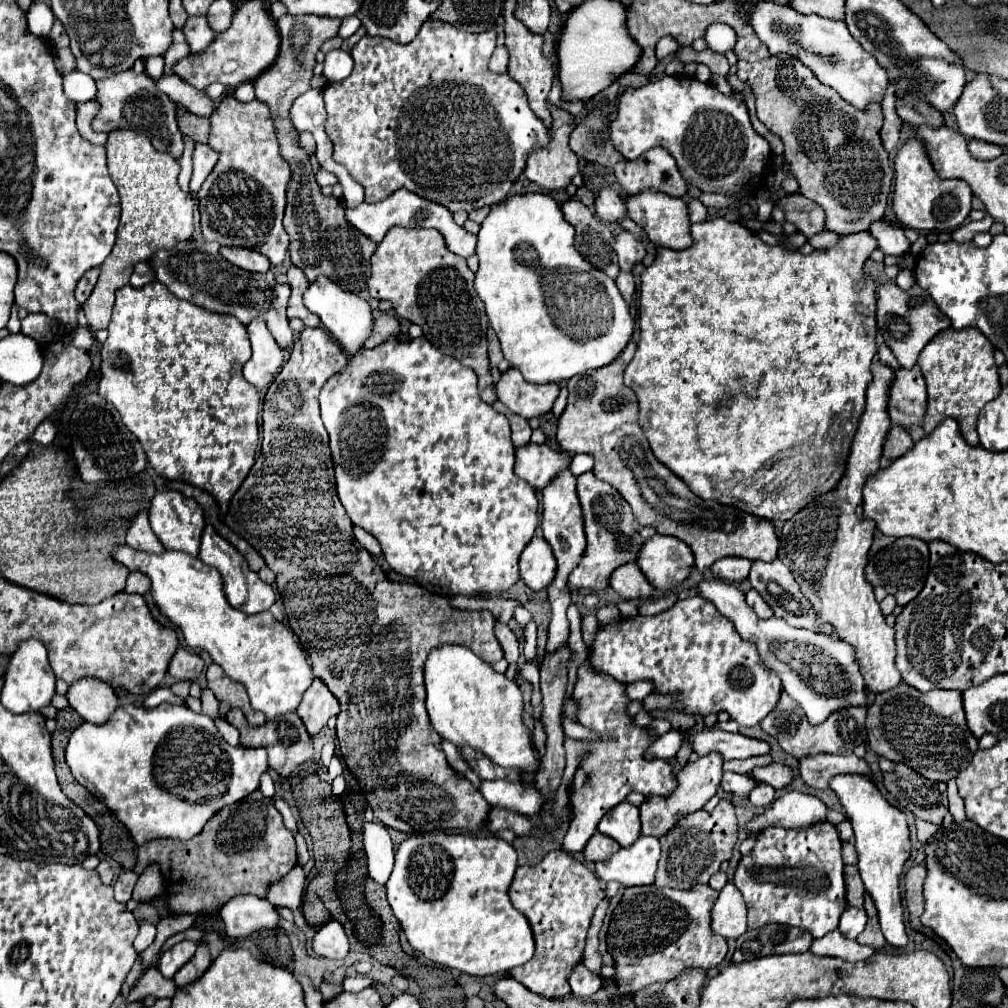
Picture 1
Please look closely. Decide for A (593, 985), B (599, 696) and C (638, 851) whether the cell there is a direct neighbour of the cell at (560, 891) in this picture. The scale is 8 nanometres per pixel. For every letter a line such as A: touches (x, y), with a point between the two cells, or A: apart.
A: touches (569, 974)
B: touches (565, 852)
C: touches (596, 876)

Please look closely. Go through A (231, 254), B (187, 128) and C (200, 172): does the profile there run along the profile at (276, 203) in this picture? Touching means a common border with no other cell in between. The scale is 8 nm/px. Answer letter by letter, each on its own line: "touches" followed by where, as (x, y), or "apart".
A: touches (252, 250)
B: touches (209, 130)
C: touches (212, 169)

